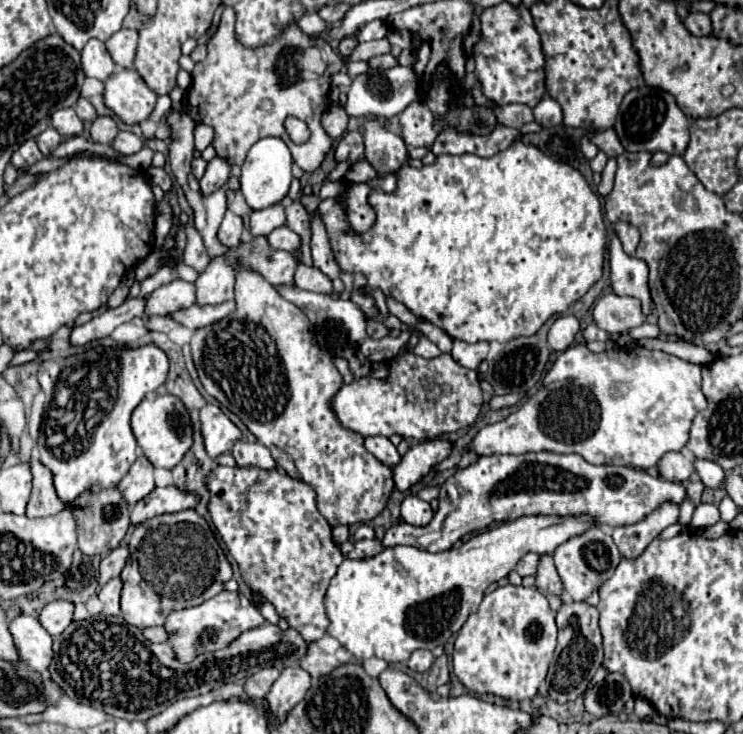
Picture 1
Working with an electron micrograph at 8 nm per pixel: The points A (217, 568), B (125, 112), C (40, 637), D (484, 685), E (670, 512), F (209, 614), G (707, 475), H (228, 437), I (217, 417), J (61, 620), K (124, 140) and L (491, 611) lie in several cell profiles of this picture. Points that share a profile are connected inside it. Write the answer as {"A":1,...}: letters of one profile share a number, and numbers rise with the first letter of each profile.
{"A":1,"B":2,"C":3,"D":4,"E":5,"F":6,"G":7,"H":8,"I":8,"J":9,"K":10,"L":4}

